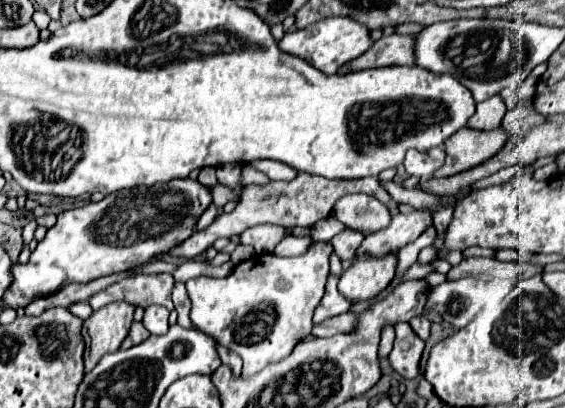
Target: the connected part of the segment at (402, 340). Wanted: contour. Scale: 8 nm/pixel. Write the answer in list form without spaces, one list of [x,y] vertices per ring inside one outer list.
[[[397,324],[395,326],[395,344],[389,354],[389,362],[397,374],[401,374],[405,380],[413,380],[421,374],[419,360],[423,354],[425,342],[417,338],[417,334],[411,330],[409,324]]]

